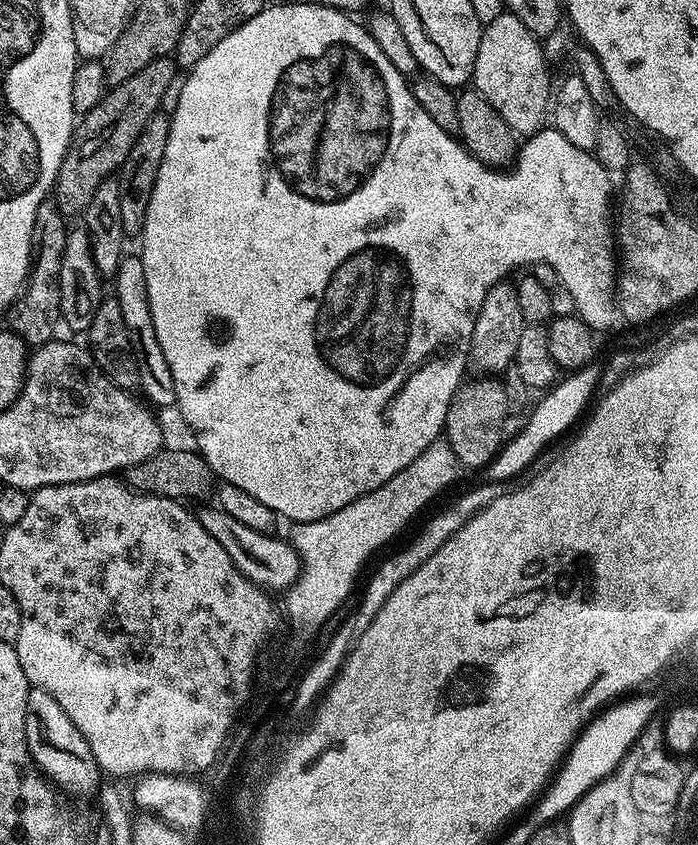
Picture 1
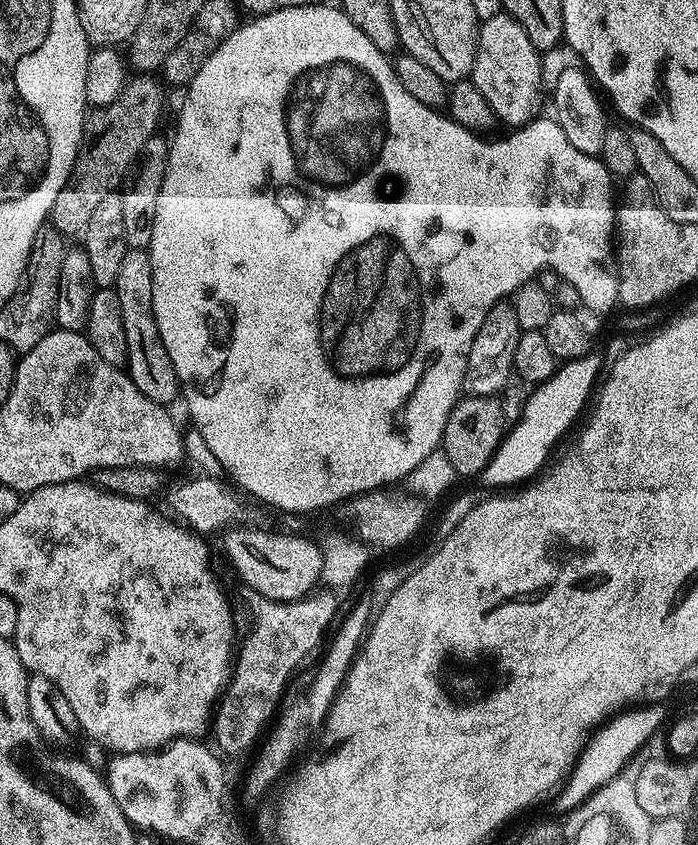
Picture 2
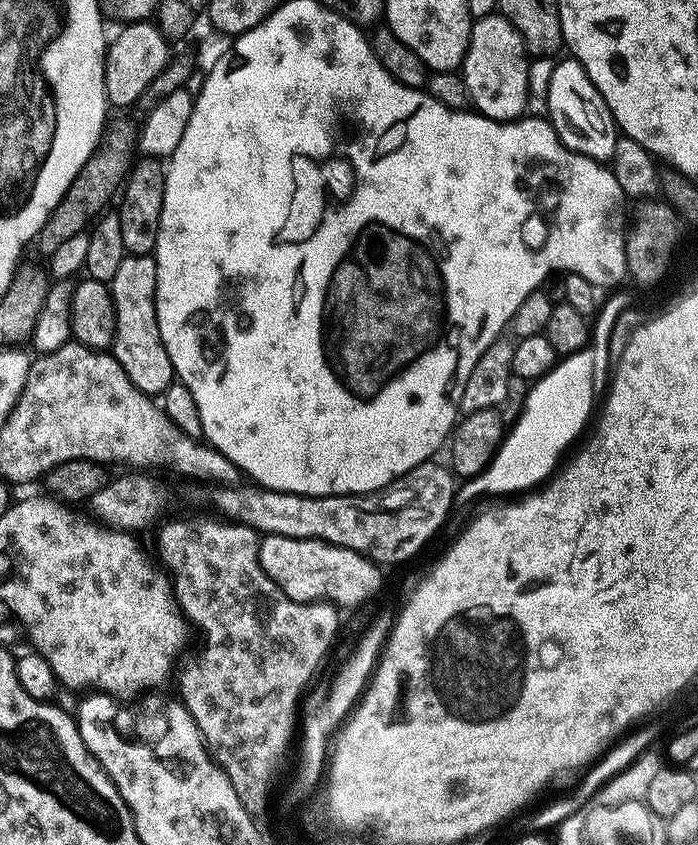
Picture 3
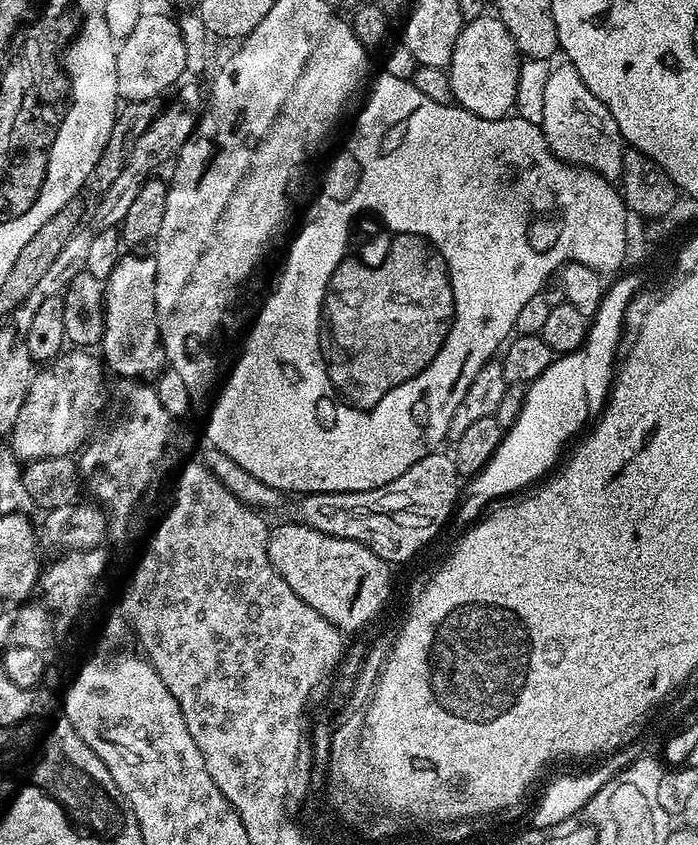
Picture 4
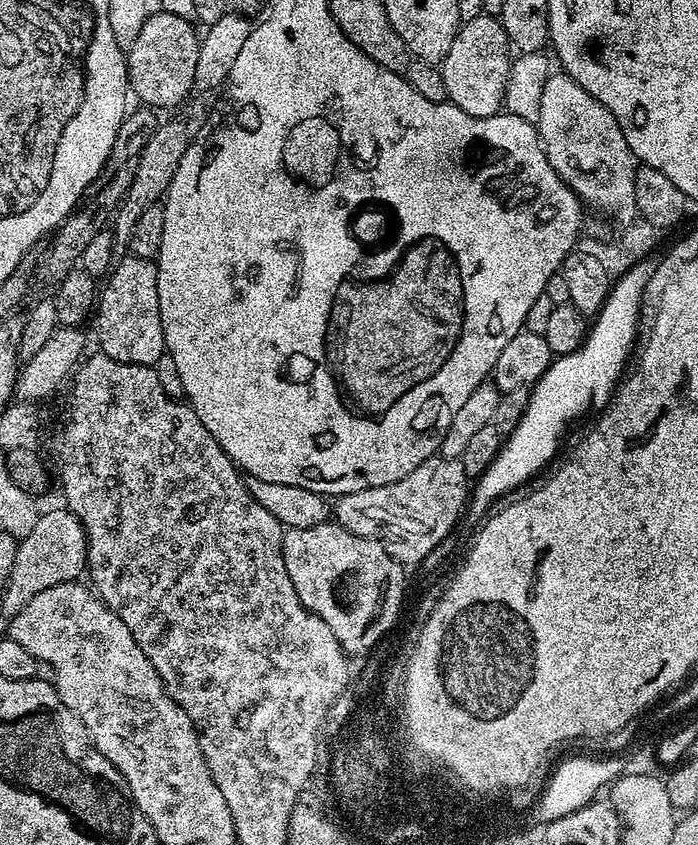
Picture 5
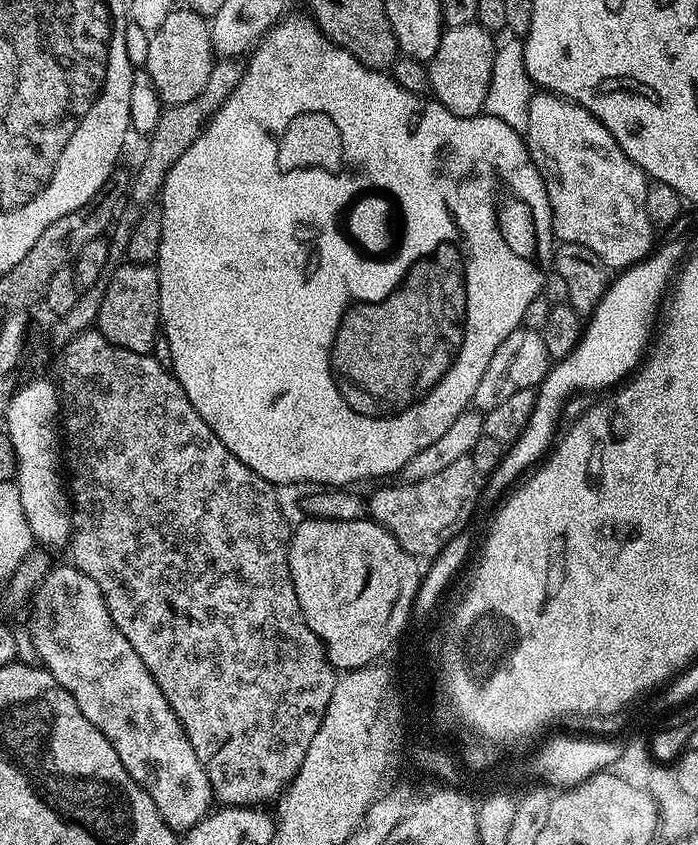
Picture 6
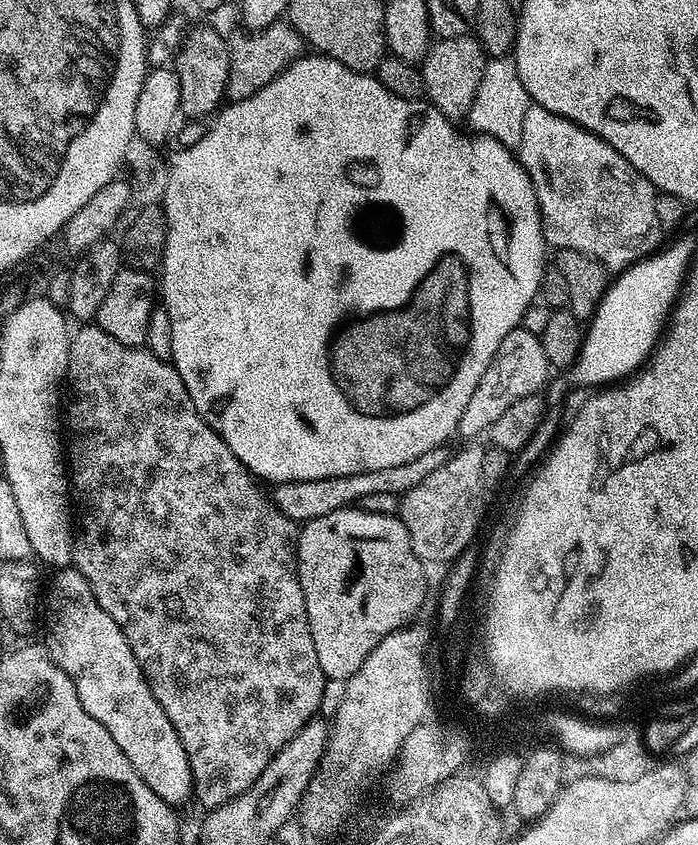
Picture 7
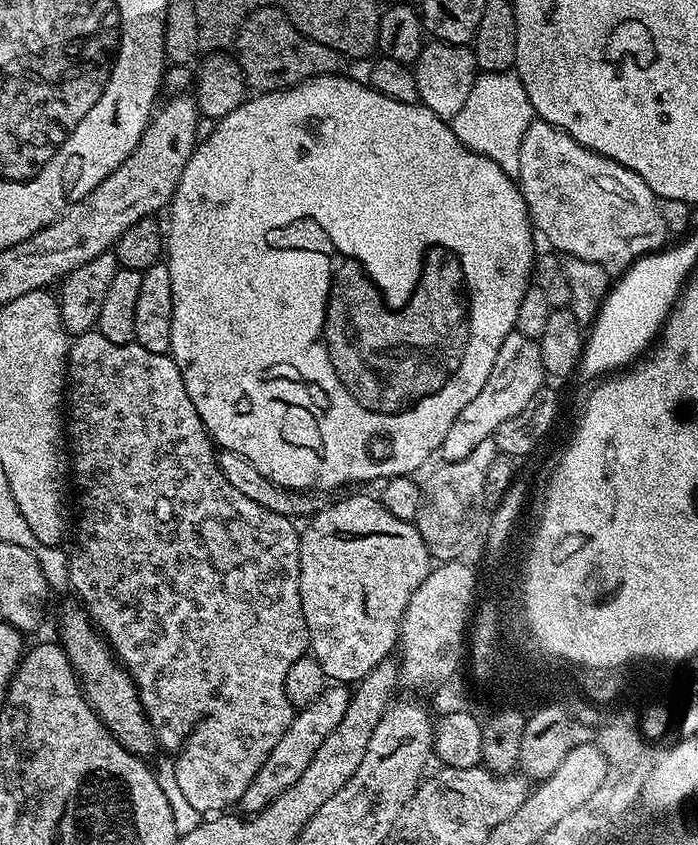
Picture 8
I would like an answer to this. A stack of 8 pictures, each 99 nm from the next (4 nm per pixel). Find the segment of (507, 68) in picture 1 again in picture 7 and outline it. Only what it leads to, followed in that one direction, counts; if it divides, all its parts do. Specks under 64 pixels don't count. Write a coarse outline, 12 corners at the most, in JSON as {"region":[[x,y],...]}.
{"region":[[475,35],[437,39],[422,61],[427,99],[463,121],[485,63]]}

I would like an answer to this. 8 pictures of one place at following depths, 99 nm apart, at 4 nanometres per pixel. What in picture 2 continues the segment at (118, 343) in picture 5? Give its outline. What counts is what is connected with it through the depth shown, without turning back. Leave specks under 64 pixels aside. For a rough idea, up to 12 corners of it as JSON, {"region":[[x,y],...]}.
{"region":[[128,251],[114,285],[128,376],[156,404],[181,395],[154,318],[152,259]]}

